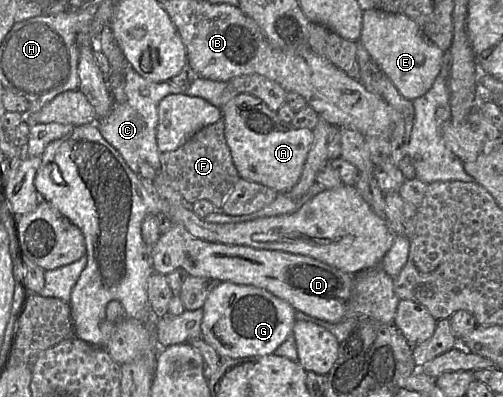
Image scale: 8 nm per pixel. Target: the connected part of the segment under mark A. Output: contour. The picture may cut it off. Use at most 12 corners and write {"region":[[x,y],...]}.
{"region":[[242,93],[222,108],[241,178],[286,193],[313,130]]}

